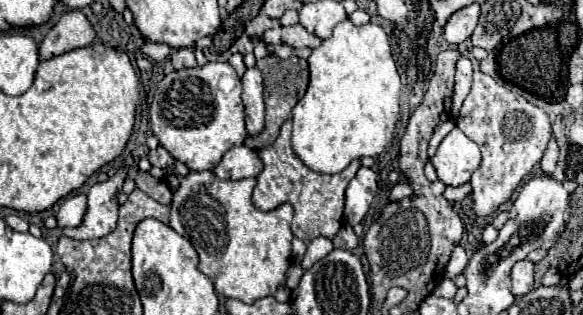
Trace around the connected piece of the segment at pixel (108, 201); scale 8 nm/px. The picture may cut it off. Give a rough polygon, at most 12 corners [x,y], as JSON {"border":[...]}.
{"border":[[116,175],[88,191],[80,227],[64,235],[92,239],[108,235],[118,221],[118,193],[128,175]]}

